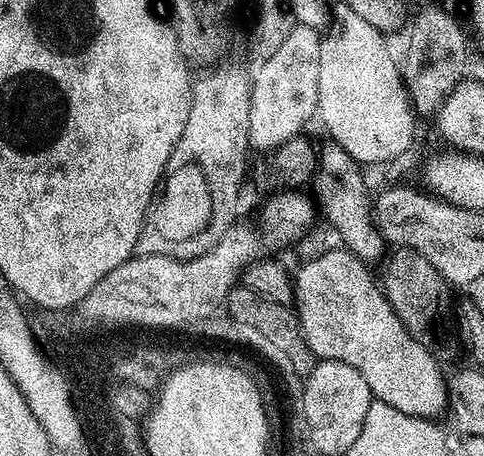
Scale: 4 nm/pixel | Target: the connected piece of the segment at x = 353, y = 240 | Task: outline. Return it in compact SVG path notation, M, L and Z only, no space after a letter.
M327 141L324 147L317 155L317 166L315 168L314 178L309 184L310 194L313 196L314 202L317 204L318 210L335 226L337 234L343 238L342 246L356 255L357 258L363 260L368 265L375 265L384 258L385 240L379 228L375 225L373 218L373 195L367 192L367 183L363 180L360 164L356 163L353 157L349 157L349 153L345 153L341 149L341 145L337 145L333 141Z

